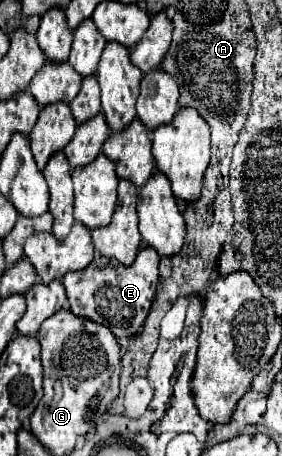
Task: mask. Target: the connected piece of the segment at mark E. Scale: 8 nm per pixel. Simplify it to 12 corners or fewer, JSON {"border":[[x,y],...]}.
{"border":[[160,257],[110,261],[62,279],[68,309],[136,335],[158,287]]}

